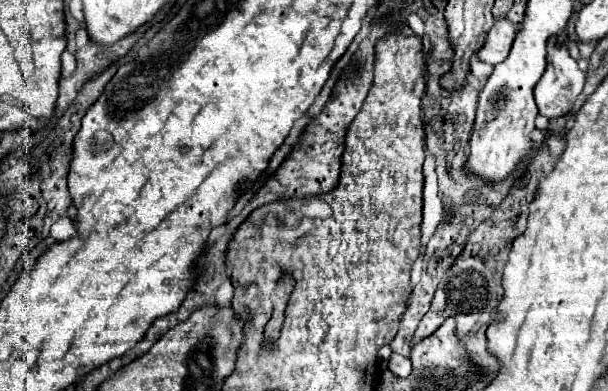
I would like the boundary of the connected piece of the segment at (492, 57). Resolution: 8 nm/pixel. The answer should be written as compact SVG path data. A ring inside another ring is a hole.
M495 18L491 30L487 32L483 48L479 48L477 52L479 60L493 66L499 64L501 60L507 58L513 40L515 40L515 24L511 24L511 20L507 18Z

